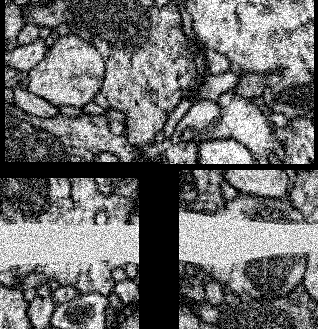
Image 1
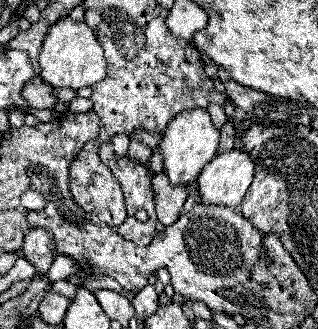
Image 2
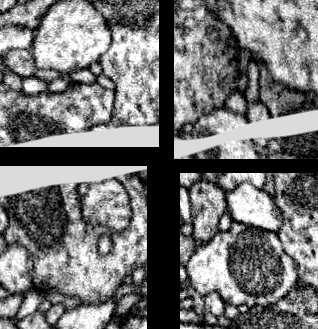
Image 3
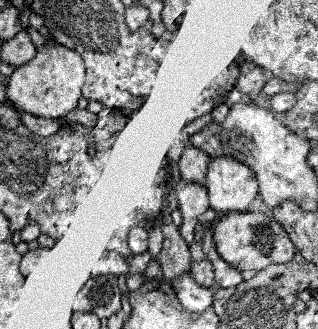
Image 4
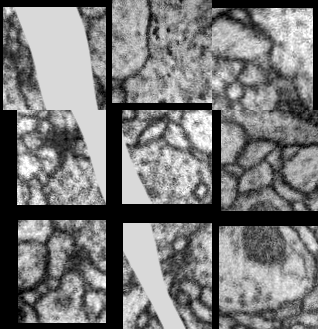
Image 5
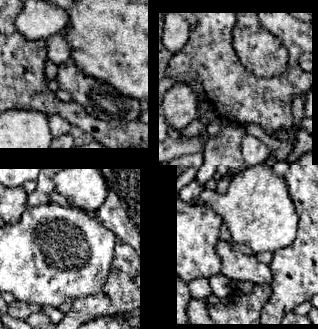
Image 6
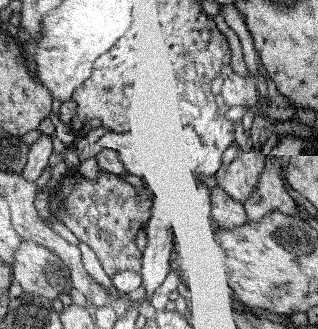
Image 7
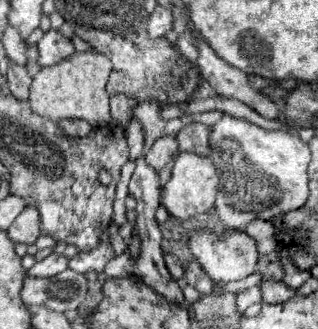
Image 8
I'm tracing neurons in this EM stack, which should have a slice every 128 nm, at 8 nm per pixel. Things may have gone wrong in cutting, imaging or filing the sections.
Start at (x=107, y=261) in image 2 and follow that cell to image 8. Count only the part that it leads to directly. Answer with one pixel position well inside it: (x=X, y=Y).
(x=63, y=177)

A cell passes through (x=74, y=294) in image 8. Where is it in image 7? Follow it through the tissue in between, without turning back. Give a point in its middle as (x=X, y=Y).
(x=105, y=317)

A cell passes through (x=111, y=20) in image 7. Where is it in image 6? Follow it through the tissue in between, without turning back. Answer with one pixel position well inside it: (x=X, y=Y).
(x=257, y=209)

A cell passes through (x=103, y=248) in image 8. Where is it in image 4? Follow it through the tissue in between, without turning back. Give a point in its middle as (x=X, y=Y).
(x=102, y=264)

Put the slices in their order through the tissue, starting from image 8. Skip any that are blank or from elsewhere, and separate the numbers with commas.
8, 4, 1, 3, 2, 6, 5, 7

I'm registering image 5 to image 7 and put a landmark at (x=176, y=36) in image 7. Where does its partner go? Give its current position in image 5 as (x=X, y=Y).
(x=193, y=30)

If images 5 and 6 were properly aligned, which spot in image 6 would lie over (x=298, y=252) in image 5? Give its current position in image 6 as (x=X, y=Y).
(x=106, y=251)

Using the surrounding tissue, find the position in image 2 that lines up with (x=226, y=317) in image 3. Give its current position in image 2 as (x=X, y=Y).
(x=208, y=313)

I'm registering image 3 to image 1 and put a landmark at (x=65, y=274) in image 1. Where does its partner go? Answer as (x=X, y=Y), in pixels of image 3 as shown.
(x=62, y=278)

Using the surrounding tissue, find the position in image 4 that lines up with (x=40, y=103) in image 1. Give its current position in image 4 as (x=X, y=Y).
(x=30, y=116)

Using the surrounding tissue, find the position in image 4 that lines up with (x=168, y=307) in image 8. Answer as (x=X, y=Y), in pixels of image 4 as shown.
(x=193, y=306)

